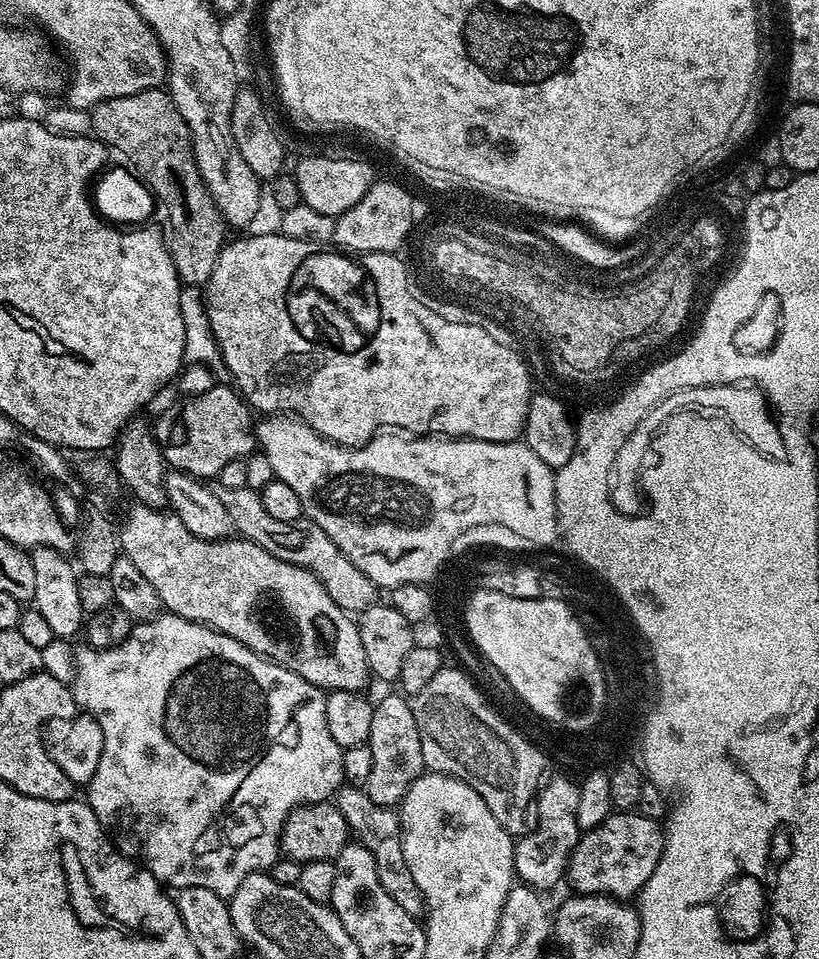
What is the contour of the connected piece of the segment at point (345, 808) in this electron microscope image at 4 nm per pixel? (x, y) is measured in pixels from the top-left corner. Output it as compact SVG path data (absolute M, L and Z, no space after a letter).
M344 786L335 793L334 803L342 810L348 823L348 831L354 837L355 843L362 845L376 859L378 882L386 886L386 894L406 910L406 914L417 918L425 915L424 899L410 874L410 866L406 866L404 853L404 837L400 835L400 817L395 807L383 808L374 802L365 791L351 786Z

